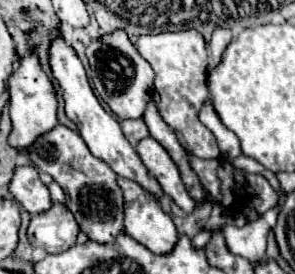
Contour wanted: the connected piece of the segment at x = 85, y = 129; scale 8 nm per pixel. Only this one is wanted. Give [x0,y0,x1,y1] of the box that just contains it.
[49,31,163,197]

